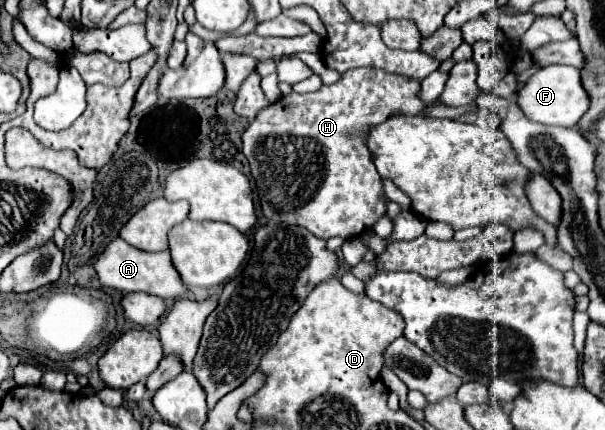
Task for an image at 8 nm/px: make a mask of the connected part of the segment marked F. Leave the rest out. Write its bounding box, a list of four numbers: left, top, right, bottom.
[517,66,589,128]

